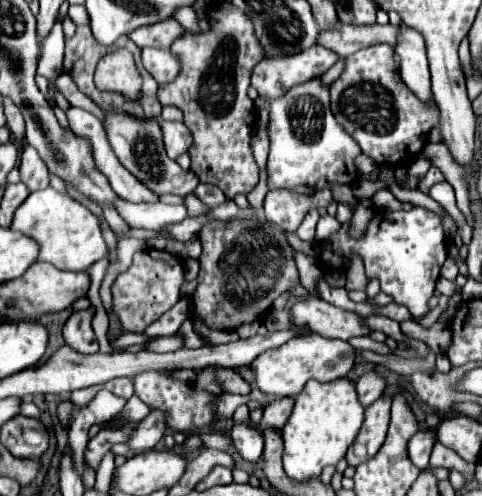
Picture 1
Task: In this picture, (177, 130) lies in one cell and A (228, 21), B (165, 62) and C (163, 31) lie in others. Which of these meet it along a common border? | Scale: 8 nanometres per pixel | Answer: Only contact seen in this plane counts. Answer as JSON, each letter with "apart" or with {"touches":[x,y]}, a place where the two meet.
{"A":{"touches":[189,132]},"B":"apart","C":"apart"}

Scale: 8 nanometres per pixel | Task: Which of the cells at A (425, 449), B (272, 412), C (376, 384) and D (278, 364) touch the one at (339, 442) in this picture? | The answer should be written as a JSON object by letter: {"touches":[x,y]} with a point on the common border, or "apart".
{"A":"apart","B":{"touches":[289,415]},"C":{"touches":[356,396]},"D":{"touches":[319,382]}}

